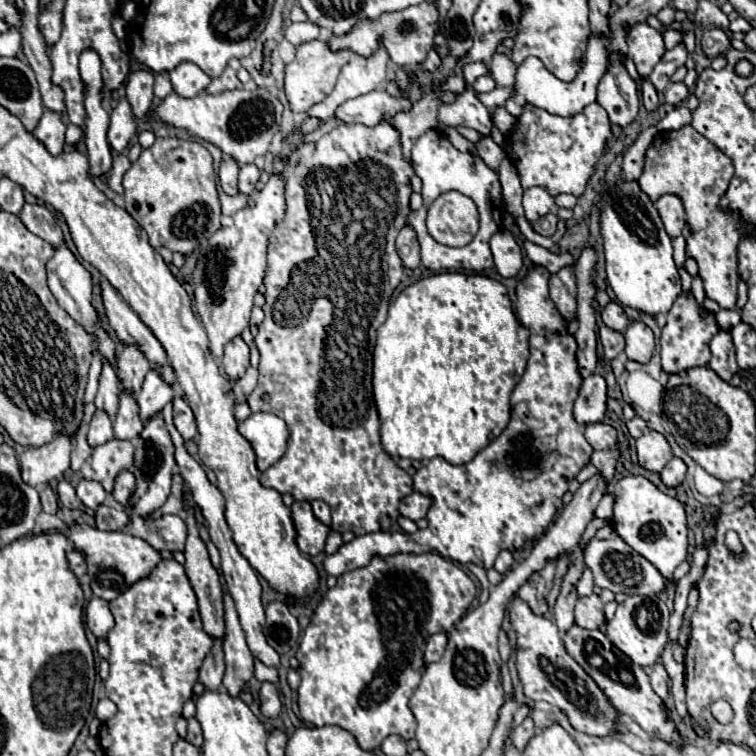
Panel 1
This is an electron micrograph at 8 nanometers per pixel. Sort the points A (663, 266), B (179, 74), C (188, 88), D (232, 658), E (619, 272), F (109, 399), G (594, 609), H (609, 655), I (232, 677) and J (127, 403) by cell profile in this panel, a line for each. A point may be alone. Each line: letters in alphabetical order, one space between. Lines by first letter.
A E
B C
D I
F
G
H
J

